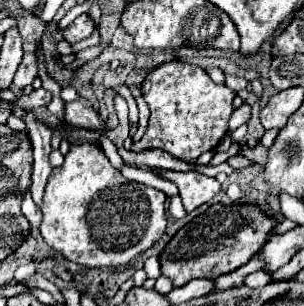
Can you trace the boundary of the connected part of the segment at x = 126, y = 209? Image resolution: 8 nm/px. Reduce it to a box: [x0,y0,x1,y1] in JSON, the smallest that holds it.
[40,144,166,268]

